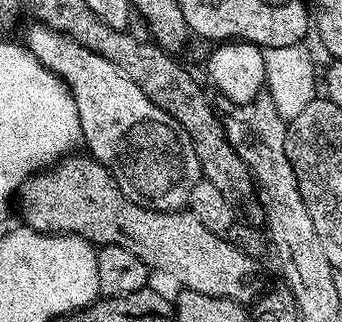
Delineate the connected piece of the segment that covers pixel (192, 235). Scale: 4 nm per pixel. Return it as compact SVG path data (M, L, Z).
M69 153L55 164L51 169L45 169L35 175L31 175L23 185L20 186L18 192L18 200L20 199L20 215L23 226L30 228L32 231L40 231L43 235L77 235L82 237L86 242L100 247L109 247L110 245L118 245L122 249L130 249L130 253L134 253L134 257L138 257L153 272L161 271L164 275L169 275L179 286L186 291L194 293L206 293L210 297L226 297L230 301L238 301L245 305L255 304L265 290L266 284L260 276L261 264L254 257L246 257L246 253L242 253L242 249L234 249L234 245L230 245L227 238L223 235L215 235L210 229L206 229L206 225L202 225L202 221L198 221L198 217L194 217L192 212L187 209L179 211L155 211L154 209L146 209L142 205L138 205L134 201L130 201L130 197L126 197L126 193L122 193L122 189L114 181L112 174L99 163L98 160L92 158L87 153Z

